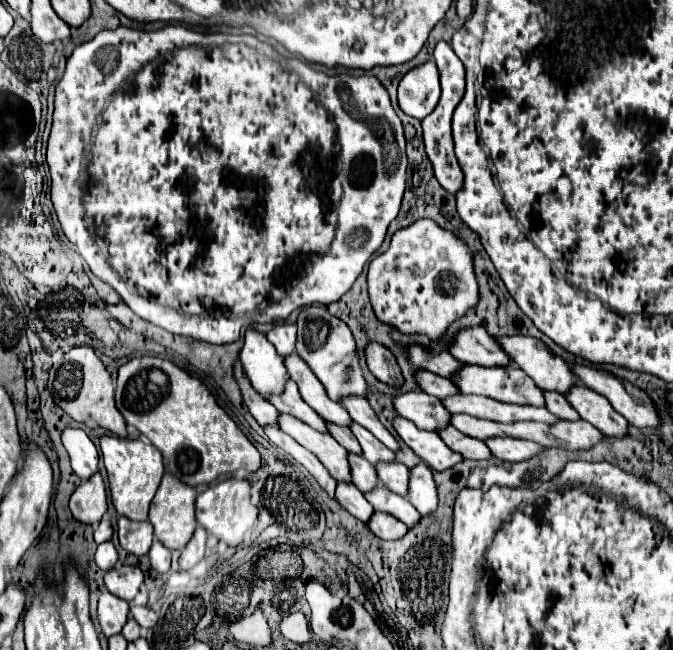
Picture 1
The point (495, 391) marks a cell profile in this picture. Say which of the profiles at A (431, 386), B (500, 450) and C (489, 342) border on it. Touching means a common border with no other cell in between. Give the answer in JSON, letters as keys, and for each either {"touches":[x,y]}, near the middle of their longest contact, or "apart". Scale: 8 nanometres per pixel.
{"A":{"touches":[457,385]},"B":"apart","C":{"touches":[489,367]}}

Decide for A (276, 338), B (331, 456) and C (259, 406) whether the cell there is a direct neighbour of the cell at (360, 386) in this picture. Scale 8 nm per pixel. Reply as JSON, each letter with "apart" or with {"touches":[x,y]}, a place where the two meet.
{"A":{"touches":[296,338]},"B":"apart","C":"apart"}

